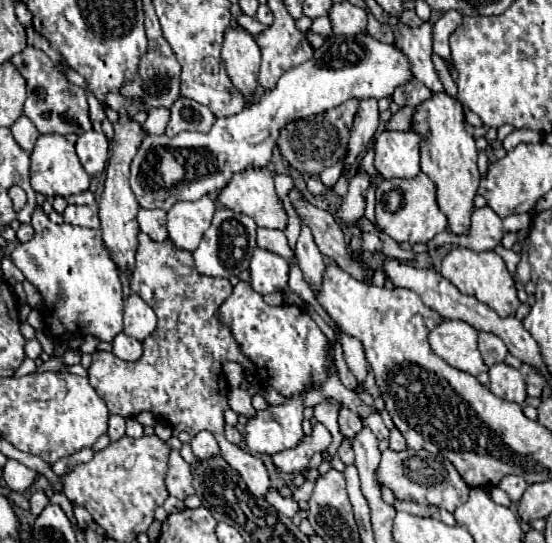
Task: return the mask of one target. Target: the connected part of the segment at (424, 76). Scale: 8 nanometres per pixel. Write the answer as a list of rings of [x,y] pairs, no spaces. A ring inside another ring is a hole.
[[[389,18],[389,24],[395,34],[395,46],[403,50],[409,66],[413,66],[413,76],[427,88],[441,92],[443,86],[431,62],[431,24],[423,22],[419,28],[407,28],[397,18]]]

